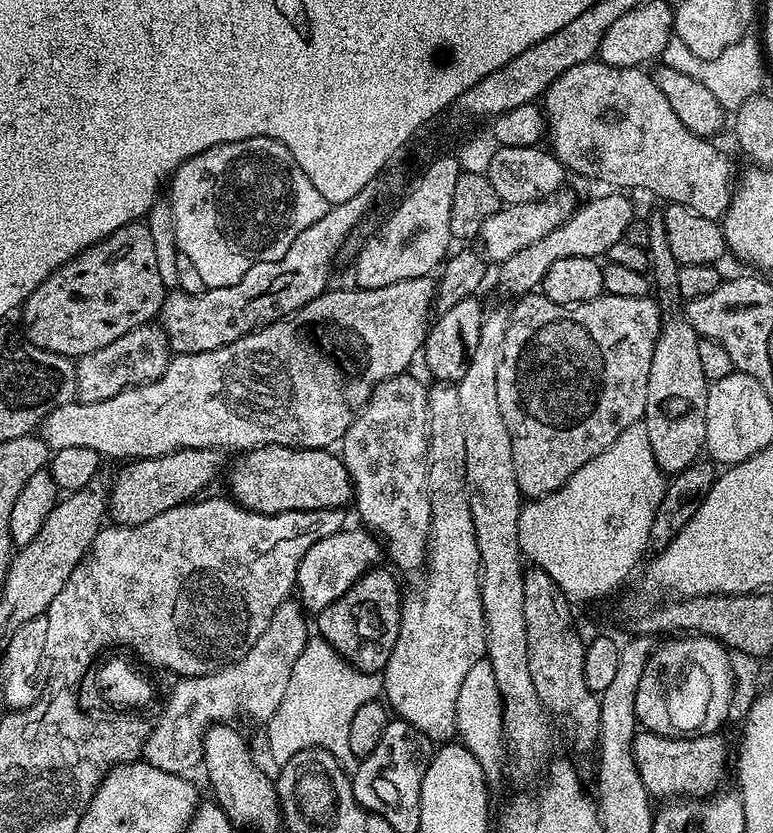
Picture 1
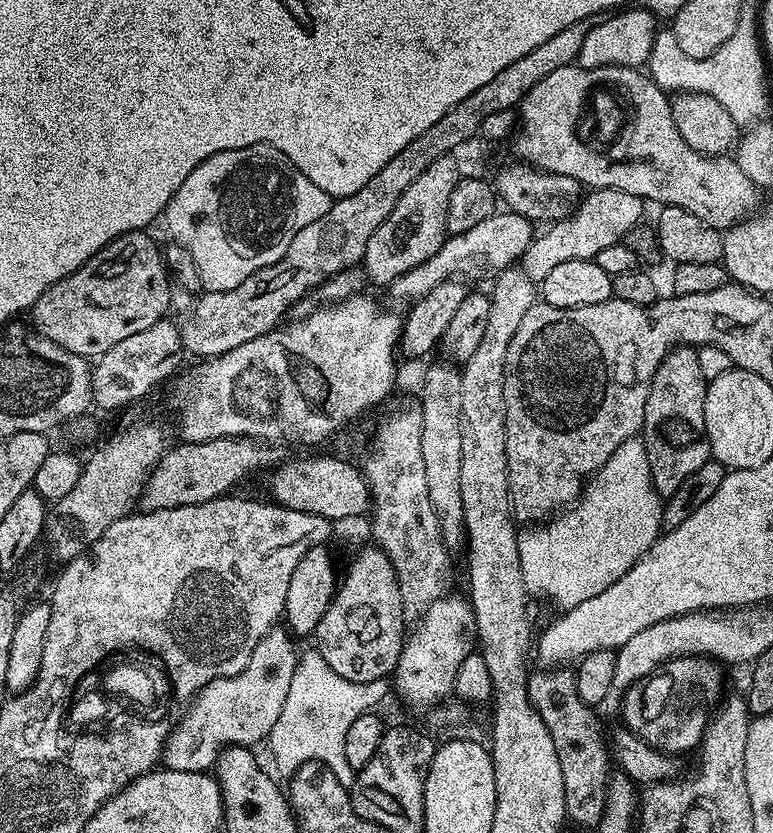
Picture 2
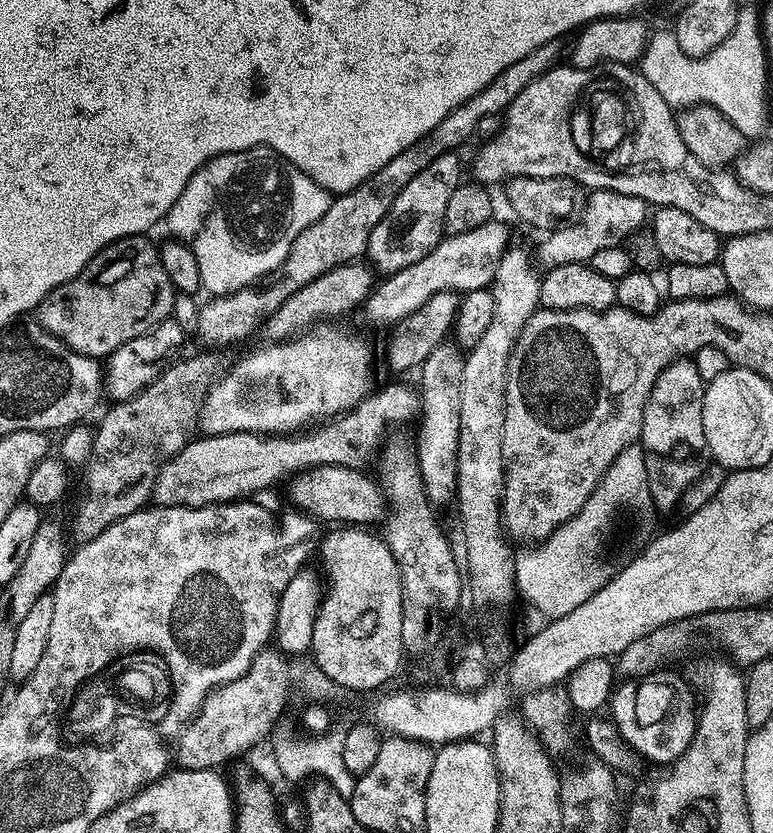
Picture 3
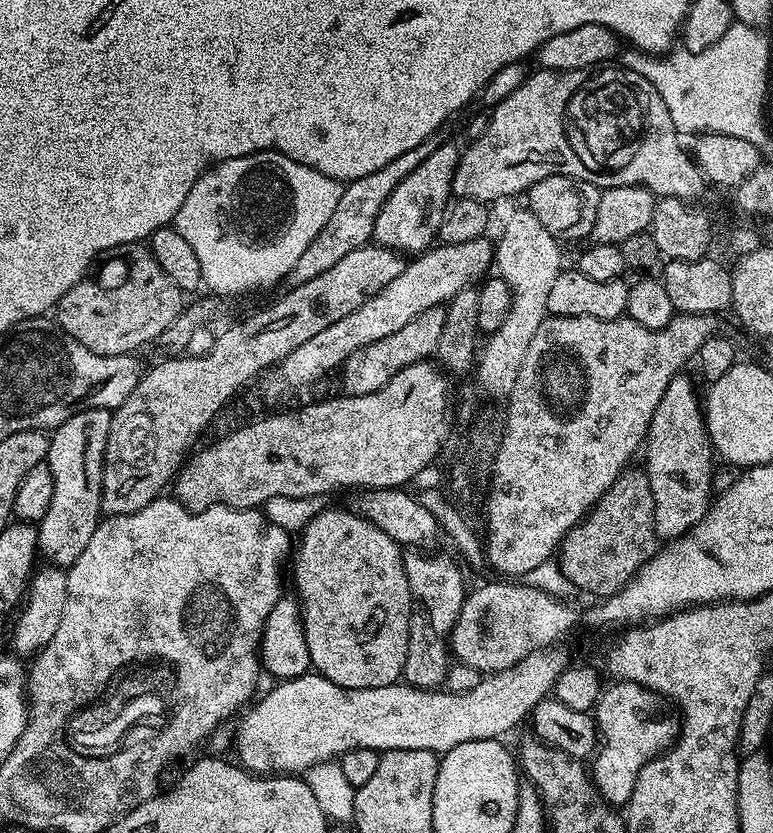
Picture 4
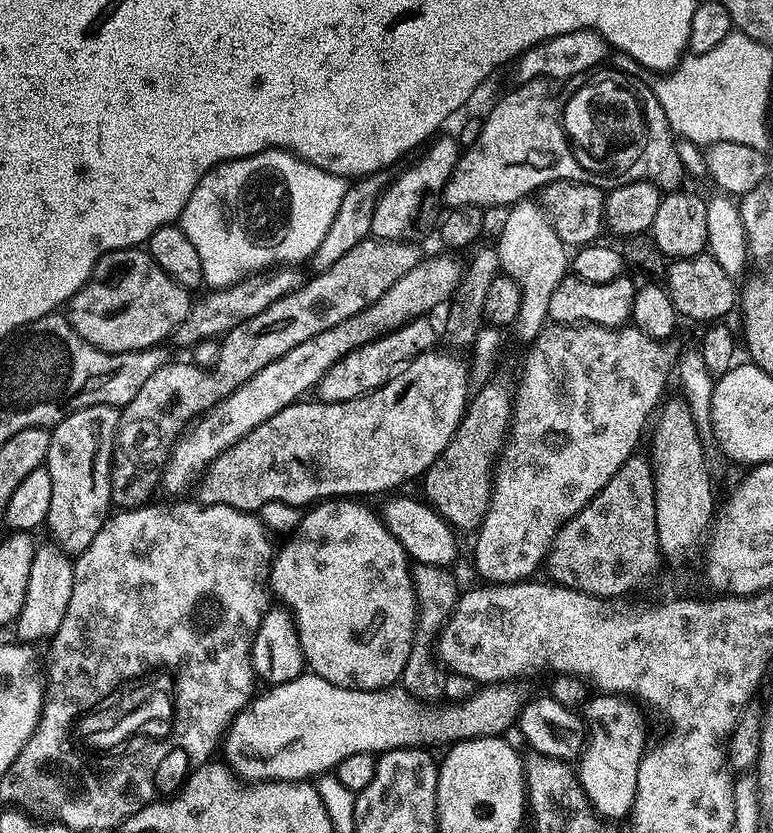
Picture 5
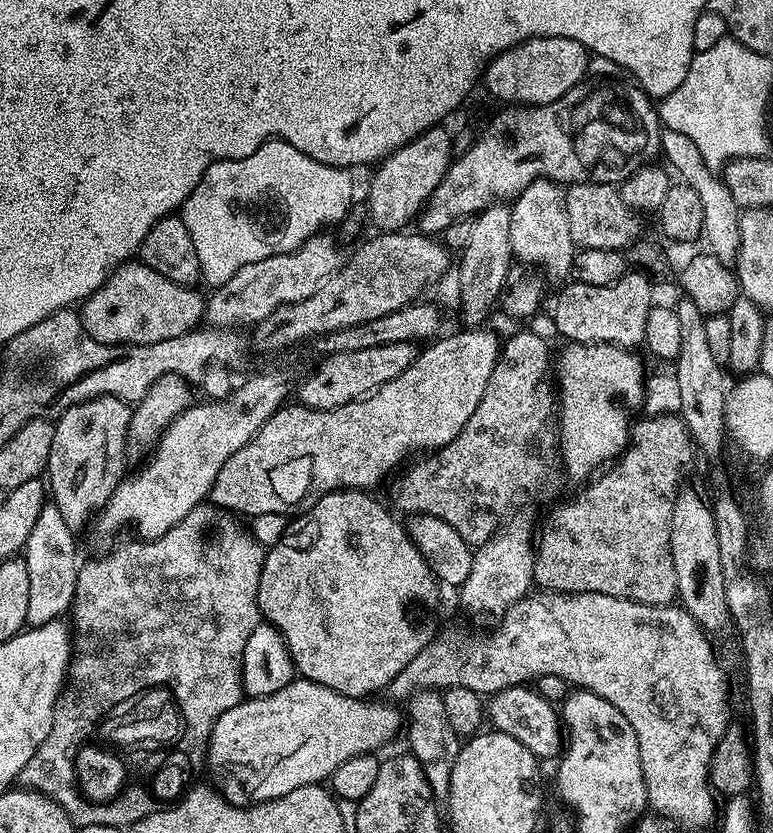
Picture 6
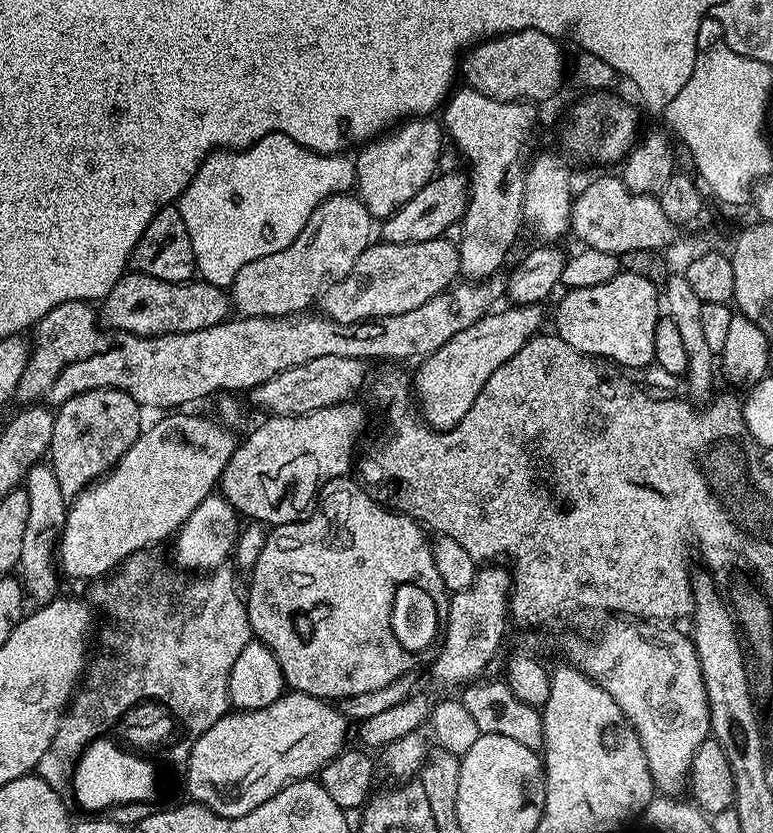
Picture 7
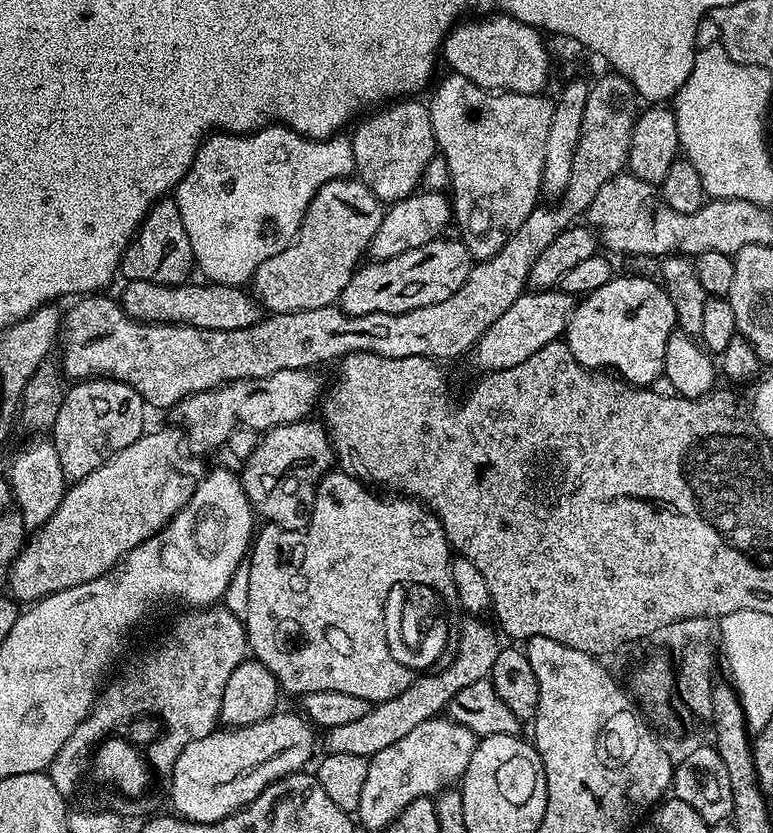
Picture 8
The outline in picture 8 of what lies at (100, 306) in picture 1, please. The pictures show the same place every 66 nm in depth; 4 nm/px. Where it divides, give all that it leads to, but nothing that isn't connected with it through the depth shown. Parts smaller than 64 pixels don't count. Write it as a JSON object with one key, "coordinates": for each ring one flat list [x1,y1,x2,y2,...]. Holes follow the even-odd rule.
{"coordinates":[[130,280,123,285,124,293,118,296,118,303,126,315,145,324,185,324,206,330,242,330,262,319,260,305,243,287,211,282,192,283,155,284]]}

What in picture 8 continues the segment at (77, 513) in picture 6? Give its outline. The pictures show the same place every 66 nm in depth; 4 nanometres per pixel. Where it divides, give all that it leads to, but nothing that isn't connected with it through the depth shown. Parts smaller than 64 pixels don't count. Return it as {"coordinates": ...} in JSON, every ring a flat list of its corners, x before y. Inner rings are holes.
{"coordinates":[[93,378,71,386,73,388,69,387,62,398,58,418,54,418,50,439,54,450,58,450,58,462,62,462,65,481,75,482,92,474,108,458,145,434,146,405,138,390,121,380]]}

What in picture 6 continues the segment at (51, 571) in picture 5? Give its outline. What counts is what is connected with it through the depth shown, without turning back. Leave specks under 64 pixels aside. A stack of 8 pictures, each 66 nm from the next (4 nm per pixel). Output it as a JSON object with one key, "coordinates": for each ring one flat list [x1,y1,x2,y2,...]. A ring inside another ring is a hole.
{"coordinates":[[45,503,44,509,38,514,38,520,34,522,34,530,30,530,30,538,26,538,22,549,22,558,30,574,30,602,26,602,29,625,35,626,59,619,72,607,78,571,76,540,72,536,75,536,74,530,66,526,56,505]]}

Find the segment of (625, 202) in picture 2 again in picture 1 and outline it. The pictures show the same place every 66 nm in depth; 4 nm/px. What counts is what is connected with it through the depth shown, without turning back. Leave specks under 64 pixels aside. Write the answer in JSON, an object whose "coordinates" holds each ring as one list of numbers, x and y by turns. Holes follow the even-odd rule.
{"coordinates":[[609,191,609,196,596,196,579,205,570,219,562,222,558,230,550,230,546,238,538,238,530,246,518,250,518,254,510,254,500,265,500,288,504,292,516,292,515,294,528,294,539,289,544,280,546,270,558,262,558,258,600,258,607,253,614,242,624,239,626,226,634,218,632,204,627,200,627,195,619,191]]}

